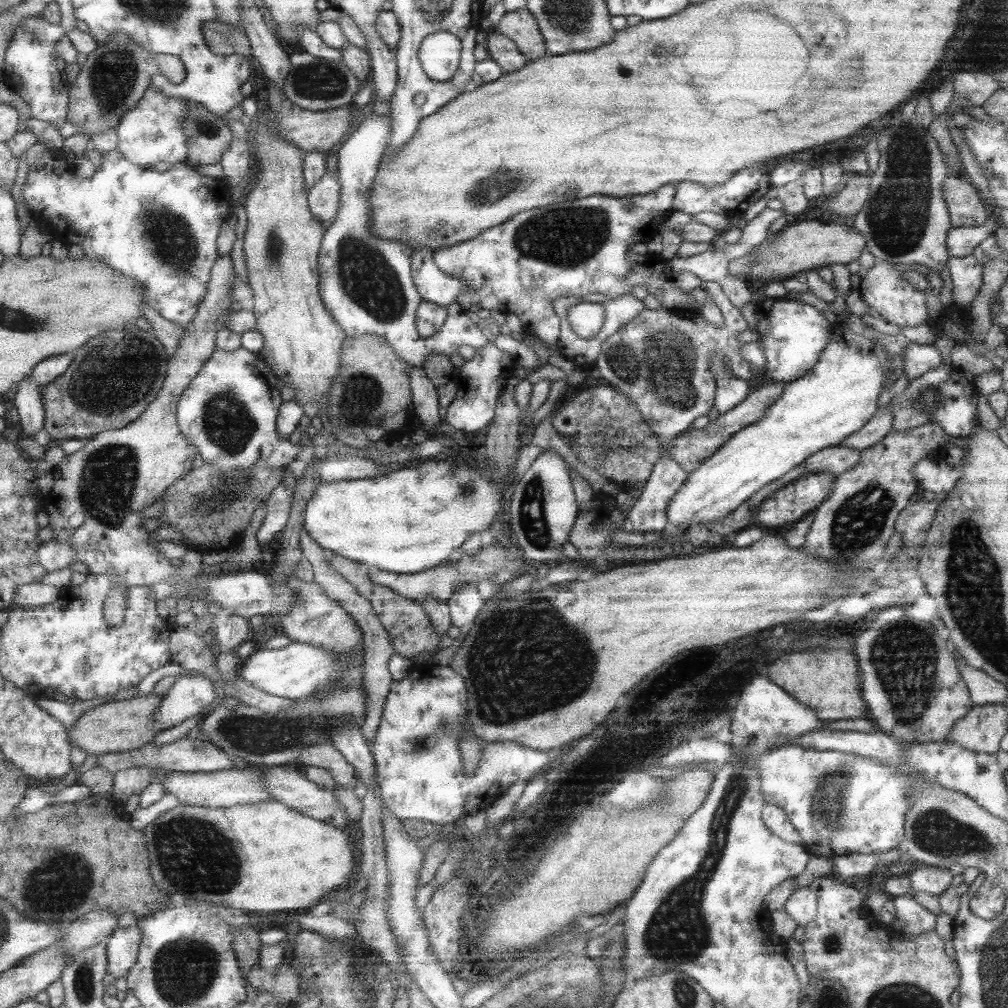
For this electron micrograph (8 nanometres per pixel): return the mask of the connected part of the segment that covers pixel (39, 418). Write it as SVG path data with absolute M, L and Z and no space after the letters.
M32 380L19 383L15 391L15 408L20 420L20 428L28 438L33 438L37 432L44 428L46 410L42 395L43 386L35 384Z

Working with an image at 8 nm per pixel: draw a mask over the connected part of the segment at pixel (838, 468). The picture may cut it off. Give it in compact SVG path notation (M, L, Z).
M837 445L836 447L829 447L815 452L811 456L808 456L803 462L806 464L806 472L803 473L807 475L809 473L823 473L827 472L835 476L837 474L843 474L847 472L848 468L851 468L858 461L858 452L855 449L846 447L845 445Z

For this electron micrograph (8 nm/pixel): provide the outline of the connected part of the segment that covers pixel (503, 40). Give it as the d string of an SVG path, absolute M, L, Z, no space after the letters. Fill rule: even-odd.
M494 29L487 32L487 37L485 45L490 52L490 58L498 62L505 72L518 71L530 62L511 37Z

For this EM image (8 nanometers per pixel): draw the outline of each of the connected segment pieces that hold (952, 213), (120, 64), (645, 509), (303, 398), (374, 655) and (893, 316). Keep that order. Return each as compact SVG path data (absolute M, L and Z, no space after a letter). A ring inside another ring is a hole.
M948 174L942 182L943 201L949 216L950 227L981 226L990 210L975 186L965 177Z
M118 32L107 44L99 45L93 52L87 55L87 60L82 64L81 72L70 87L70 109L68 110L68 121L80 126L80 132L90 136L90 144L96 134L109 132L117 129L122 118L133 110L144 95L147 89L152 86L152 79L155 75L165 74L175 84L181 84L186 79L185 63L178 56L167 56L167 54L149 52L124 32Z
M666 452L660 455L658 462L654 464L654 470L646 480L646 484L641 487L639 497L634 500L634 504L629 508L624 516L622 527L623 532L633 534L645 534L645 532L665 531L668 529L666 510L669 501L675 496L677 489L685 481L686 473Z
M267 105L263 113L258 114L257 118L253 120L253 152L255 156L259 159L261 166L261 174L258 176L258 181L253 189L245 195L243 199L243 205L246 210L248 217L248 227L246 228L246 233L244 234L244 258L246 260L246 268L248 272L248 283L251 285L251 288L254 292L254 308L253 311L257 317L257 331L263 334L265 338L265 347L262 348L260 355L268 365L270 365L274 372L281 378L283 384L288 384L294 388L294 394L296 401L303 406L306 410L305 414L310 418L315 418L319 416L323 410L326 411L329 418L330 410L330 388L334 386L334 380L340 376L342 372L342 348L347 339L347 334L345 330L339 326L338 320L335 320L335 317L331 314L331 311L327 308L327 305L323 302L322 293L320 290L320 277L319 277L319 268L318 261L319 256L321 255L323 238L326 234L326 228L321 221L317 221L317 217L311 213L311 206L309 202L309 193L307 191L306 180L304 177L304 156L300 148L297 148L294 144L291 144L288 140L280 138L276 132L274 132L274 114L270 110L270 105Z
M305 527L302 528L300 545L304 559L308 560L312 565L314 580L322 586L323 592L327 596L330 596L333 600L338 600L340 605L350 612L350 615L357 621L357 624L364 632L366 657L364 660L365 674L363 674L363 679L365 680L365 708L367 708L367 711L365 711L365 723L361 726L361 730L370 744L371 750L373 750L373 738L375 738L379 724L381 724L381 720L383 719L387 696L391 693L393 682L396 682L392 678L389 669L389 661L395 654L390 641L390 634L381 622L373 603L364 596L361 596L358 593L357 587L353 586L353 584L333 568L333 565L325 556L325 549L310 536Z
M875 261L871 268L861 272L858 292L863 302L876 310L885 322L900 328L913 328L927 322L928 308L923 292L907 283L901 272L891 264Z

